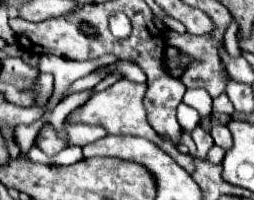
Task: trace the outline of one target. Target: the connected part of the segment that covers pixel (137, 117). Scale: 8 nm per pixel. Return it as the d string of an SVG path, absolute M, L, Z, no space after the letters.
M121 79L121 81L117 81L113 87L95 93L81 109L77 109L77 113L71 115L71 117L73 117L71 121L83 121L83 123L87 123L87 125L103 123L103 127L107 127L107 133L109 133L109 135L139 135L139 137L147 137L149 141L153 141L153 143L157 143L159 147L163 147L183 169L187 169L187 173L193 175L193 171L195 171L195 159L193 159L191 155L181 155L181 153L177 151L177 147L173 147L173 145L161 141L159 135L157 135L157 133L153 131L153 127L149 125L147 113L143 105L145 89L147 89L145 83L143 83L143 85L137 85L137 83L133 83L133 81Z

